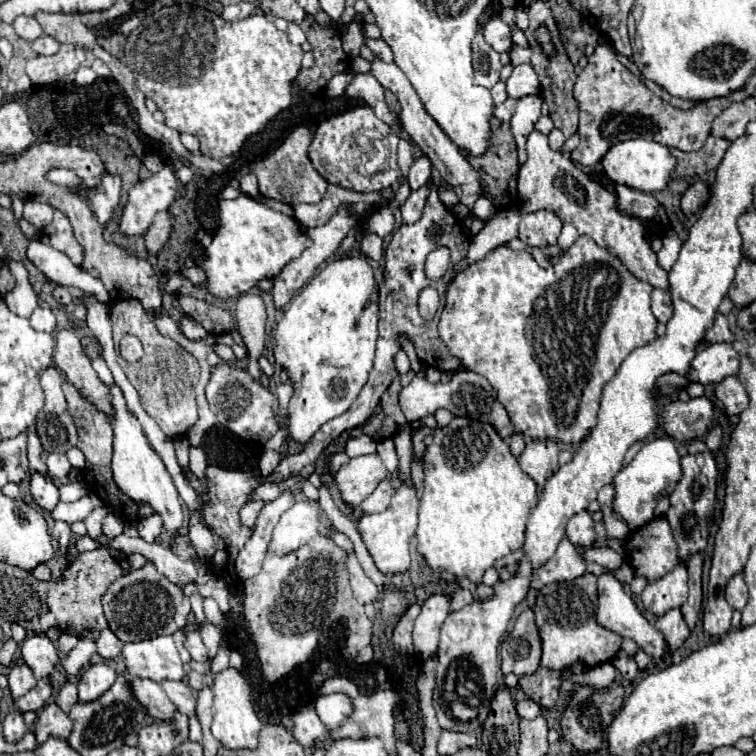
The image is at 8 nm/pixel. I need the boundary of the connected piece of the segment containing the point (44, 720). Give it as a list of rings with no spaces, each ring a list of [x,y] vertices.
[[[49,702],[43,706],[43,710],[39,712],[37,720],[35,720],[35,736],[39,740],[39,744],[43,744],[49,736],[59,736],[63,740],[69,738],[71,734],[71,718],[69,714],[65,714],[55,702]]]

